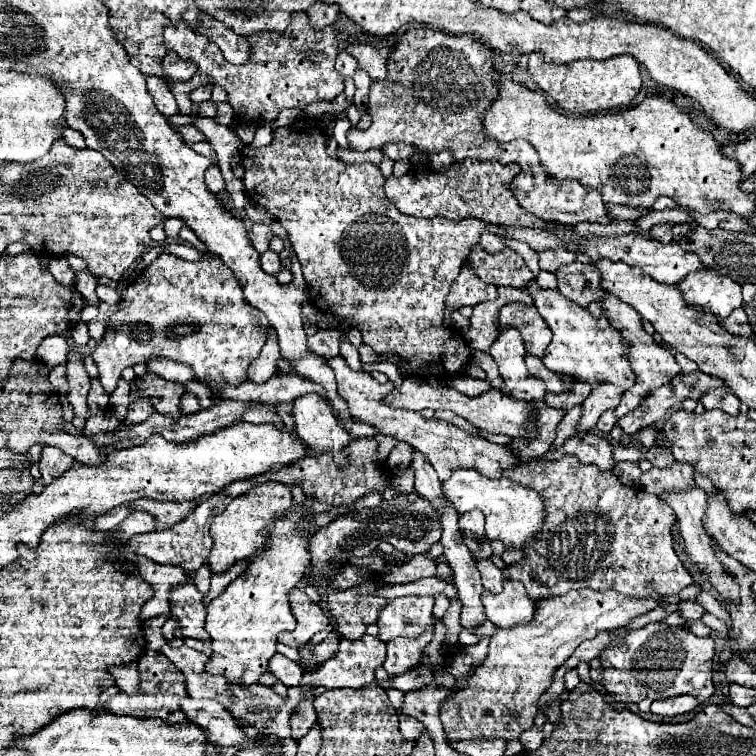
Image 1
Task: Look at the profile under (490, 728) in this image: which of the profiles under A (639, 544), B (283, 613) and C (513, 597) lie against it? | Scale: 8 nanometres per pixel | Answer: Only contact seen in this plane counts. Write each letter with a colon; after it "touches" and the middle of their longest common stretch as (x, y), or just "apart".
A: touches (604, 590)
B: apart
C: touches (520, 623)

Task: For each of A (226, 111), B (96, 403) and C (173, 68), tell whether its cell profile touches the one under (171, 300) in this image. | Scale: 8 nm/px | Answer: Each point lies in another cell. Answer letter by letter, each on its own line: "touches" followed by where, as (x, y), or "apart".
A: apart
B: touches (103, 387)
C: apart

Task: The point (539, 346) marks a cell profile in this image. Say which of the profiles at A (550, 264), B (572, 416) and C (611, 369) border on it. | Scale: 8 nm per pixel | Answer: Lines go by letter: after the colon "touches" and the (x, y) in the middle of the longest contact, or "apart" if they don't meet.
A: apart
B: apart
C: touches (546, 325)

